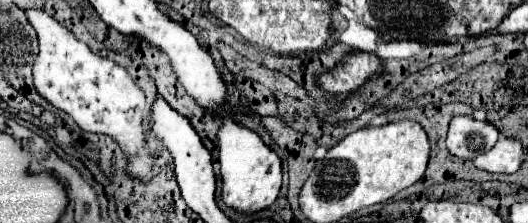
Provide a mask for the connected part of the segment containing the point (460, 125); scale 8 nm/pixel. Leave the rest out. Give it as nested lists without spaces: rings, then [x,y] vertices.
[[[453,117],[447,133],[447,149],[451,155],[461,157],[461,159],[475,159],[477,155],[489,151],[497,143],[499,131],[491,123],[481,123],[471,117]]]

